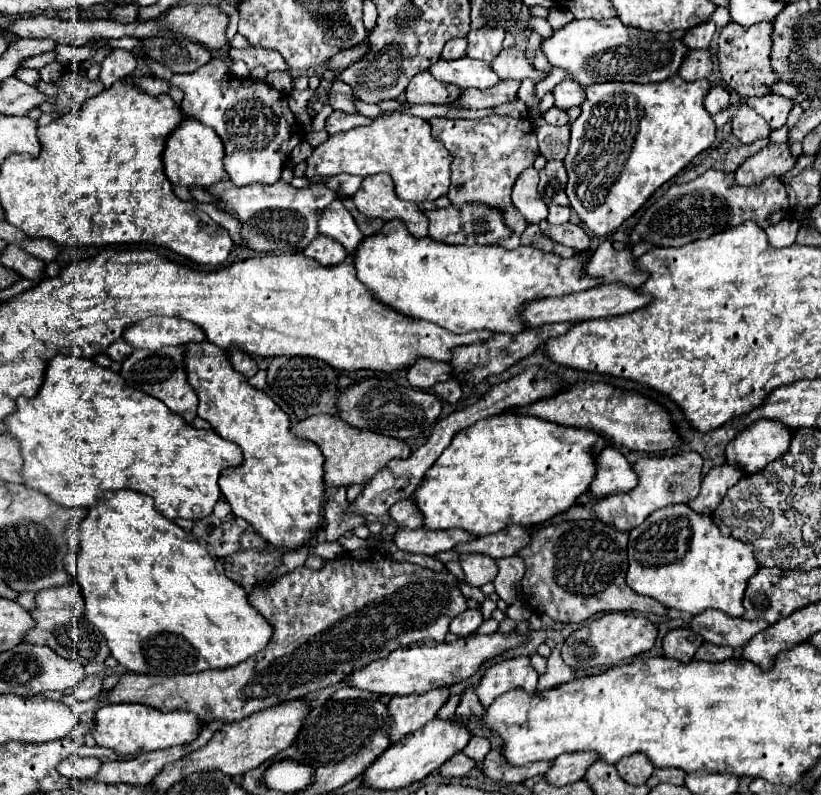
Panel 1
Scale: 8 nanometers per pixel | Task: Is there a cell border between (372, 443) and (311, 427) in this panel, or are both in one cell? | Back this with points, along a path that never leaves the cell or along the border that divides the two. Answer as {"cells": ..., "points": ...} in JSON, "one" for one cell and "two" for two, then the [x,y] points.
{"cells":"one","points":[[326,423]]}

